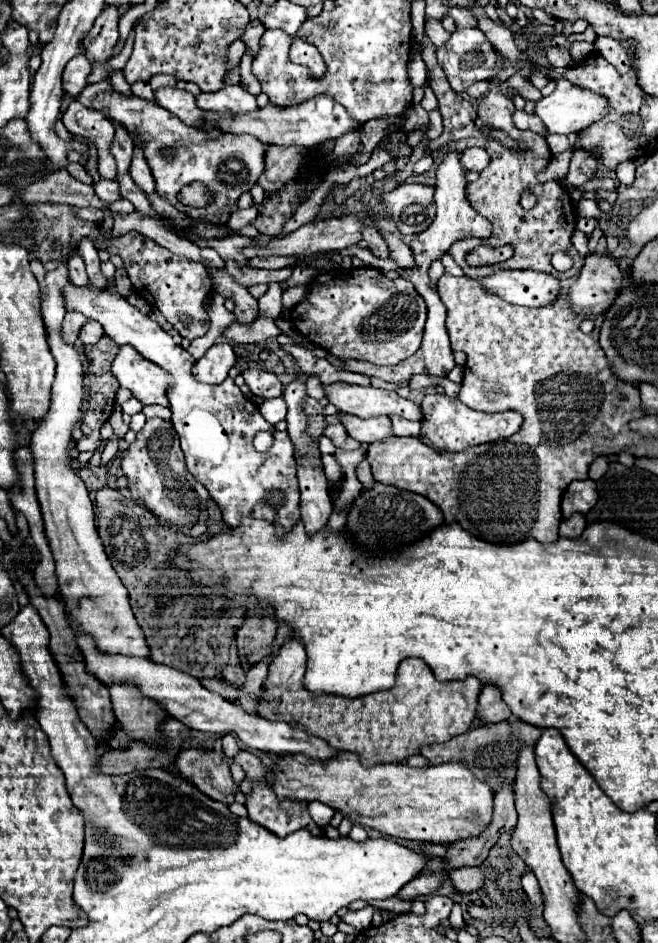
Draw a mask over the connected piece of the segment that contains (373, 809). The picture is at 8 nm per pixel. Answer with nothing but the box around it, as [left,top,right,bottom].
[272,752,494,844]

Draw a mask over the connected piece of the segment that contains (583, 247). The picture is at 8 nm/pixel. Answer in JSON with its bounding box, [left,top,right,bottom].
[572,230,590,258]

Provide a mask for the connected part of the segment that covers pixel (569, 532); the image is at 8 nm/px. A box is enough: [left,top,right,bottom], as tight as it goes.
[560,516,586,538]

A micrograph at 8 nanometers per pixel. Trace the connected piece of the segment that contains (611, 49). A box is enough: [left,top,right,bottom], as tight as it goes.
[594,36,630,72]

